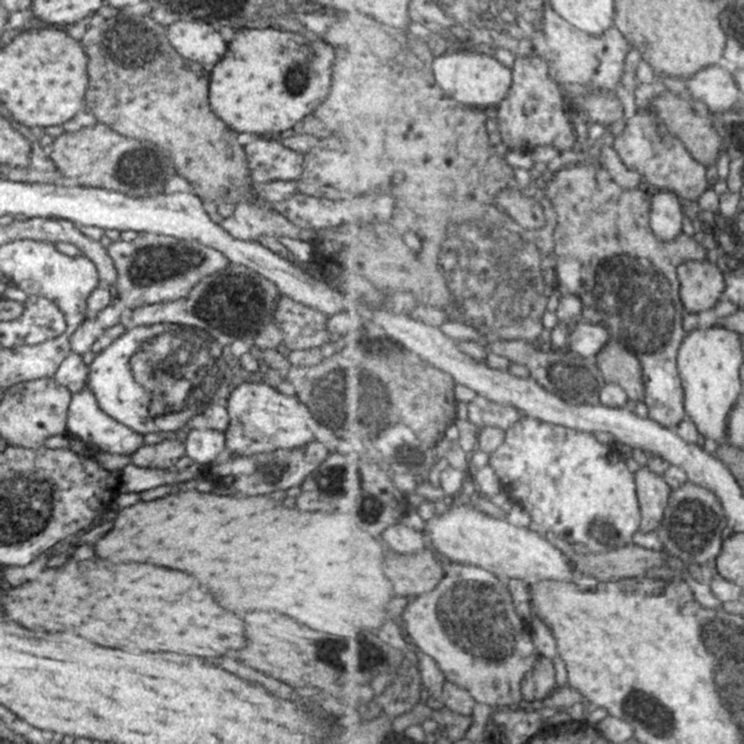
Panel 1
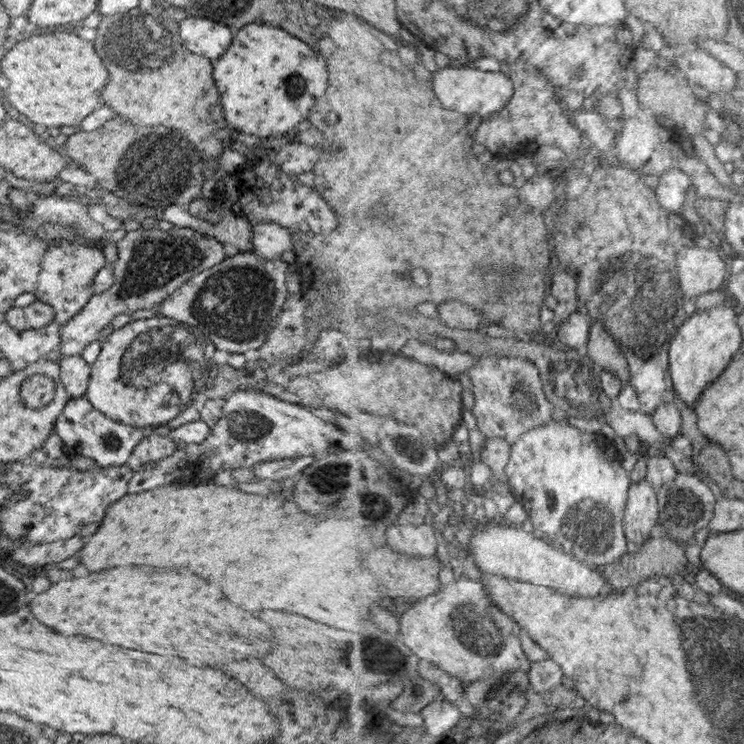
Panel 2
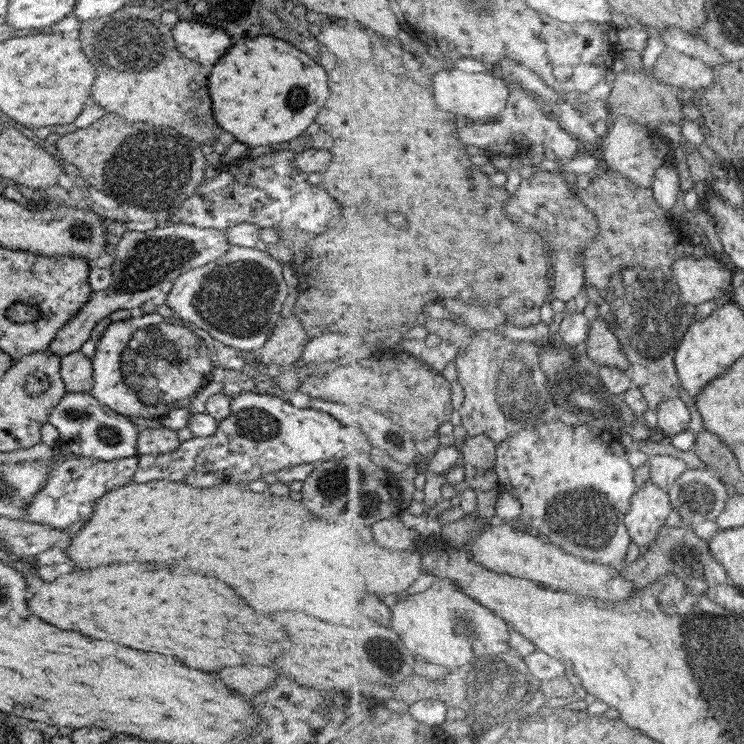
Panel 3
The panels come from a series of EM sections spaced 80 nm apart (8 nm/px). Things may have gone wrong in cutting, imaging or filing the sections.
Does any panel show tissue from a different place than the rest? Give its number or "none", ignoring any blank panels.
none

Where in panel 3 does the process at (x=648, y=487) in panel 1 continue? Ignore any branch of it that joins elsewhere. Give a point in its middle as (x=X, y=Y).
(x=651, y=506)

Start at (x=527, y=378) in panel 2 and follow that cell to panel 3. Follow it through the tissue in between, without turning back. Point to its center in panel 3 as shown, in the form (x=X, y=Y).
(x=506, y=393)

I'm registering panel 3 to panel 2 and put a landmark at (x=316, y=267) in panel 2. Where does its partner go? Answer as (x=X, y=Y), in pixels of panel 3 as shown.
(x=317, y=263)

